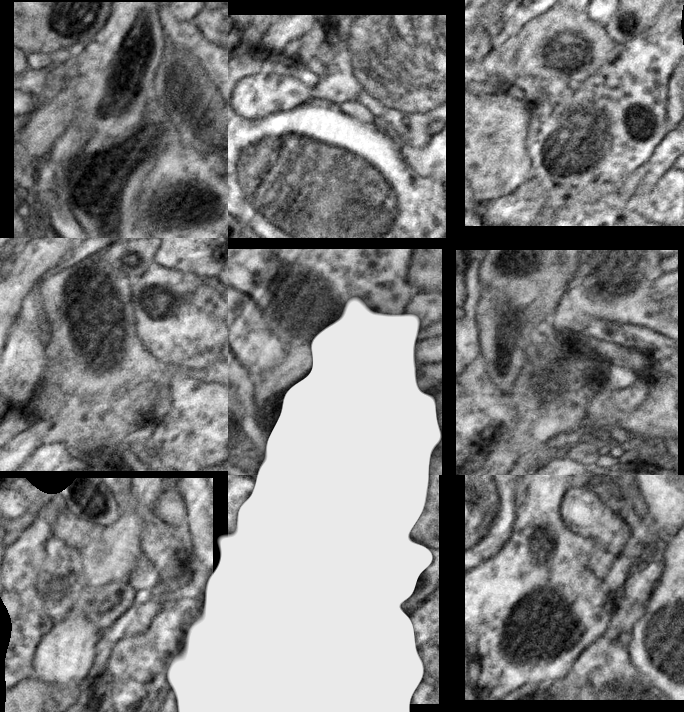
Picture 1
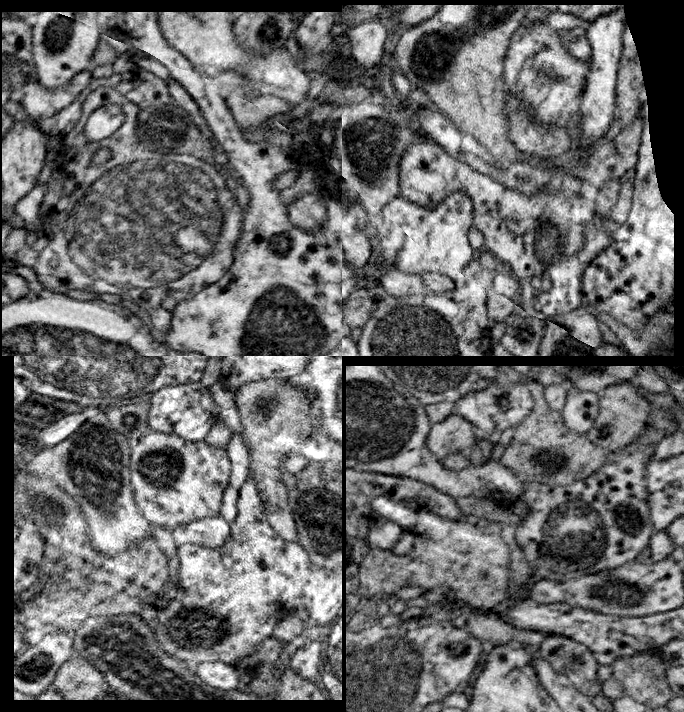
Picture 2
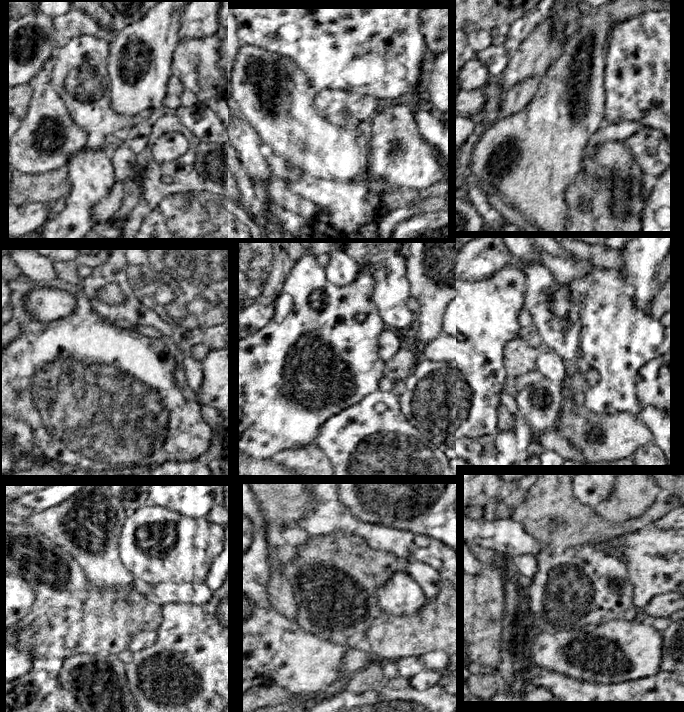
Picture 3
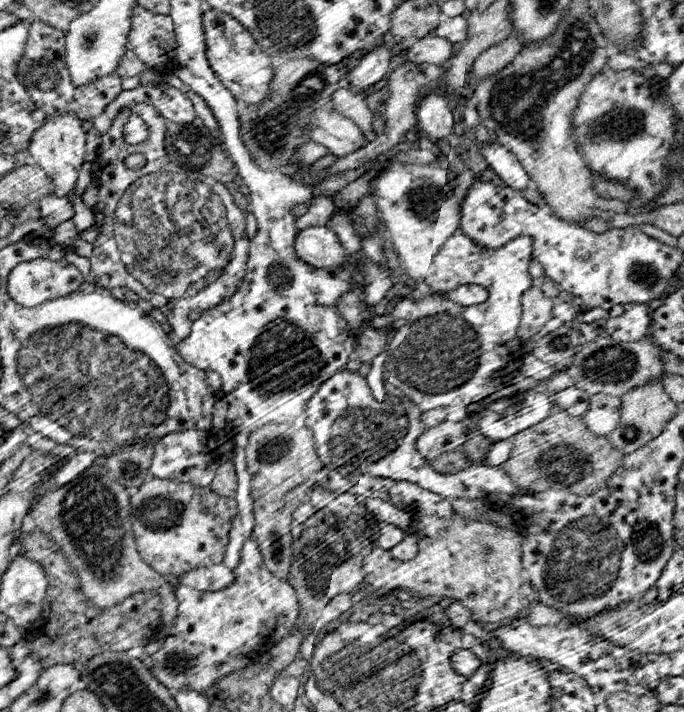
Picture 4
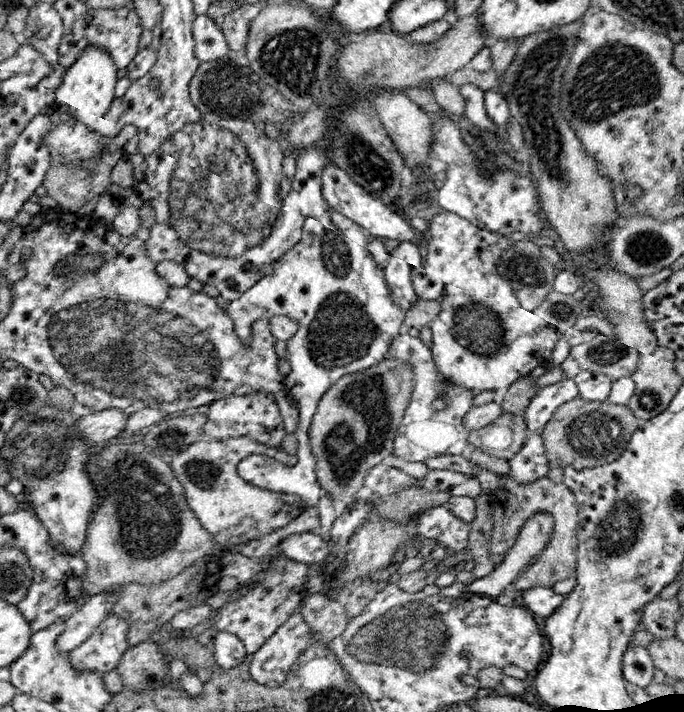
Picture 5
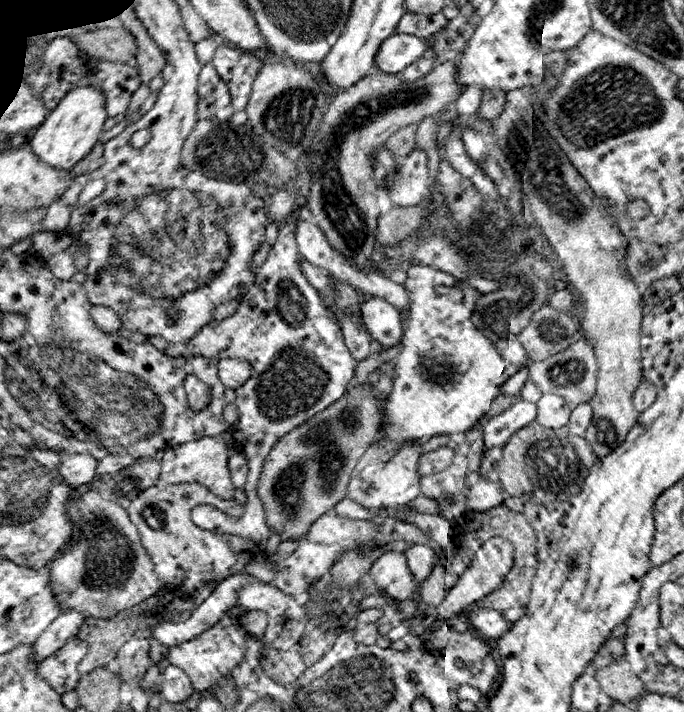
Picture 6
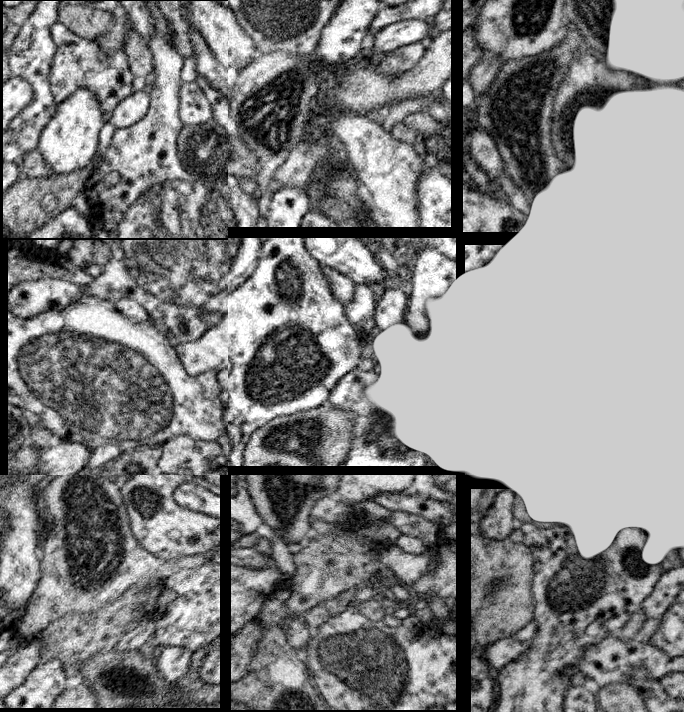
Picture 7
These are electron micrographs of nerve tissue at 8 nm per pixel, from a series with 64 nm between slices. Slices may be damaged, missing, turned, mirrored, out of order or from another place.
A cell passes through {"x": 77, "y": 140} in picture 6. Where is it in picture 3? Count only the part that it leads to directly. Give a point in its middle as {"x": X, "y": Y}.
{"x": 93, "y": 175}

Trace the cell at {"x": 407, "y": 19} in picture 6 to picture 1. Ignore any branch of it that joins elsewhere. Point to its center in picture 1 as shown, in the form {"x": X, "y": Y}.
{"x": 31, "y": 81}

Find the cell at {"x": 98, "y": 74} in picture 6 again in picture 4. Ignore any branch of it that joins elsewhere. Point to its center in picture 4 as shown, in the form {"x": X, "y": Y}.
{"x": 42, "y": 68}

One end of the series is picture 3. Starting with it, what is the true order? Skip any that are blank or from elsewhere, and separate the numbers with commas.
3, 2, 4, 1, 7, 5, 6

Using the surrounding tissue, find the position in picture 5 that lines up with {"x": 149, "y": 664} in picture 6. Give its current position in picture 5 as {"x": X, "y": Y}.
{"x": 200, "y": 634}

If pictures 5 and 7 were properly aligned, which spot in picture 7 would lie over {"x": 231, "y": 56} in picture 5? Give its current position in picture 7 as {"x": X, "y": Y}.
{"x": 219, "y": 125}

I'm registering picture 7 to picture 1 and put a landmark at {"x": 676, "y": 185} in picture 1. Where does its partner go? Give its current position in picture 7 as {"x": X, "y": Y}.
{"x": 683, "y": 617}

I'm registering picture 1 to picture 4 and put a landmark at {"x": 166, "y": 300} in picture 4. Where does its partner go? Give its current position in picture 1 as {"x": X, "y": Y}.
{"x": 402, "y": 115}

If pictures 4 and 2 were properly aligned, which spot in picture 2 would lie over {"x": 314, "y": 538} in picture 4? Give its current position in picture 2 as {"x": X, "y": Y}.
{"x": 319, "y": 495}

